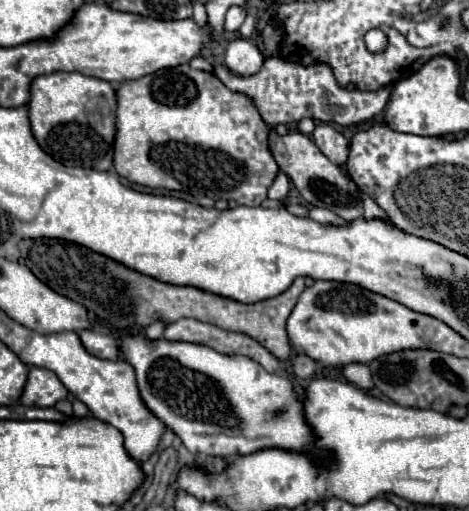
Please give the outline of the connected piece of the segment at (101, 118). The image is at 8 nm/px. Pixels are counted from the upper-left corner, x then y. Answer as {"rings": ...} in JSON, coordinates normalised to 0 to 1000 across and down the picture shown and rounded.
{"rings":[[[115,141],[64,160],[60,231],[81,286],[136,325],[239,333],[247,184],[235,160],[171,141]]]}

